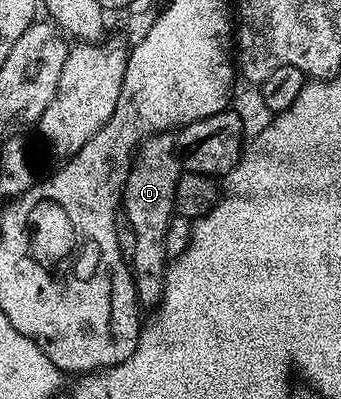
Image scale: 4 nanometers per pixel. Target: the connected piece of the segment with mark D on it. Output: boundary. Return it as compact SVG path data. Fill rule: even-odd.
M159 132L137 149L121 193L124 223L129 224L135 234L135 250L131 257L133 285L137 291L137 303L145 310L156 309L163 294L167 267L165 238L175 215L175 186L182 171L181 161L175 155L174 133Z

